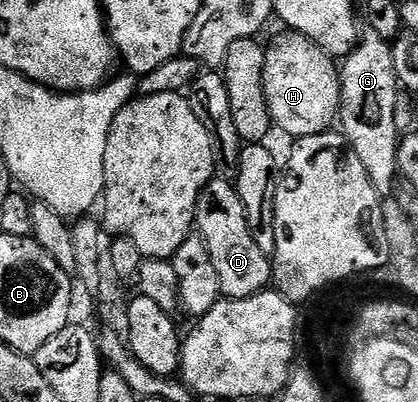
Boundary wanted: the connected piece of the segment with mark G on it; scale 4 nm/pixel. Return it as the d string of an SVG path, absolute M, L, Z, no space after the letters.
M366 30L361 33L358 45L347 54L340 64L342 78L342 107L340 131L356 150L356 158L364 162L372 186L379 196L386 198L399 179L398 141L400 133L396 126L396 102L400 85L396 66L392 62L392 47L380 34Z

